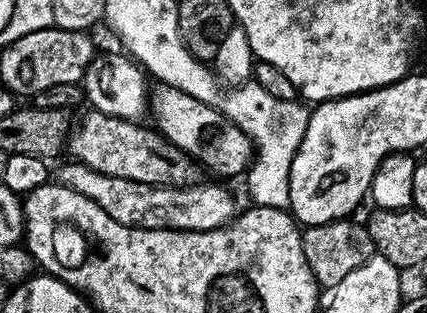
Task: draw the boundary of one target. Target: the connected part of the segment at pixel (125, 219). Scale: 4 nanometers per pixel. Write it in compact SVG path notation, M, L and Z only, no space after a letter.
M75 161L61 169L59 182L65 187L74 189L74 193L82 193L82 197L90 197L114 221L127 227L145 227L146 229L170 229L171 231L209 231L231 223L238 214L238 206L232 195L224 187L214 183L200 183L197 187L185 185L157 185L155 183L139 183L122 177L110 177L90 169Z

